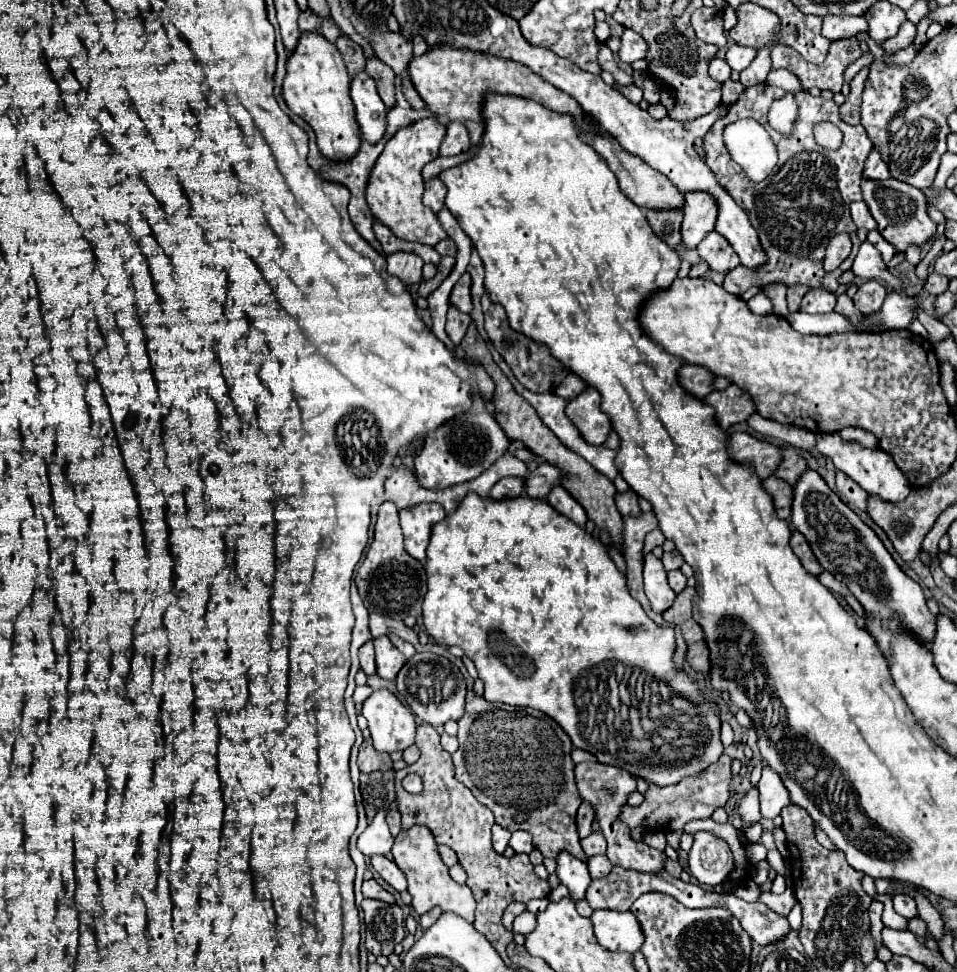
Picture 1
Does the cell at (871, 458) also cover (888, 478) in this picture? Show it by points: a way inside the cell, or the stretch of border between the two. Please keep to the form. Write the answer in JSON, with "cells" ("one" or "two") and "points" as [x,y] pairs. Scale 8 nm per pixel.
{"cells":"one","points":[[881,469]]}

